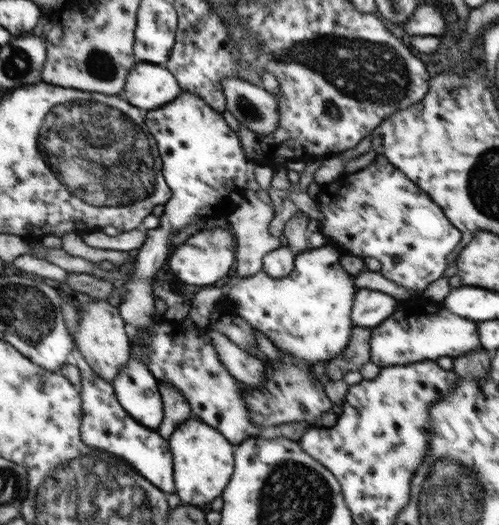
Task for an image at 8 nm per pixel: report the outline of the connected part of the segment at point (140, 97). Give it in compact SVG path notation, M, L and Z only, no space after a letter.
M137 61L128 73L123 92L131 105L139 109L157 109L182 92L175 77L159 65Z

